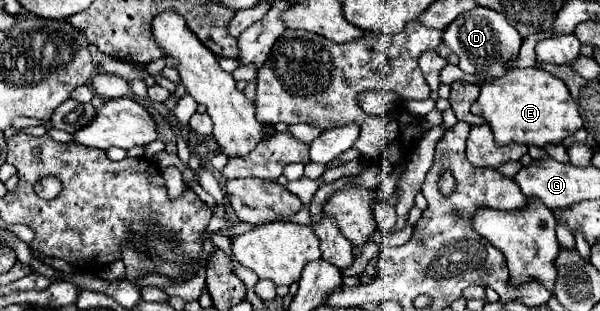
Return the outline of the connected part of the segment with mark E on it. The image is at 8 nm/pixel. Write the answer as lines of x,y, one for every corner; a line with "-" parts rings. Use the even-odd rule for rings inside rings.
515,68
499,80
485,82
471,112
485,118
495,142
501,146
517,142
543,148
547,144
559,144
563,138
583,128
579,106
571,98
565,82
541,68

